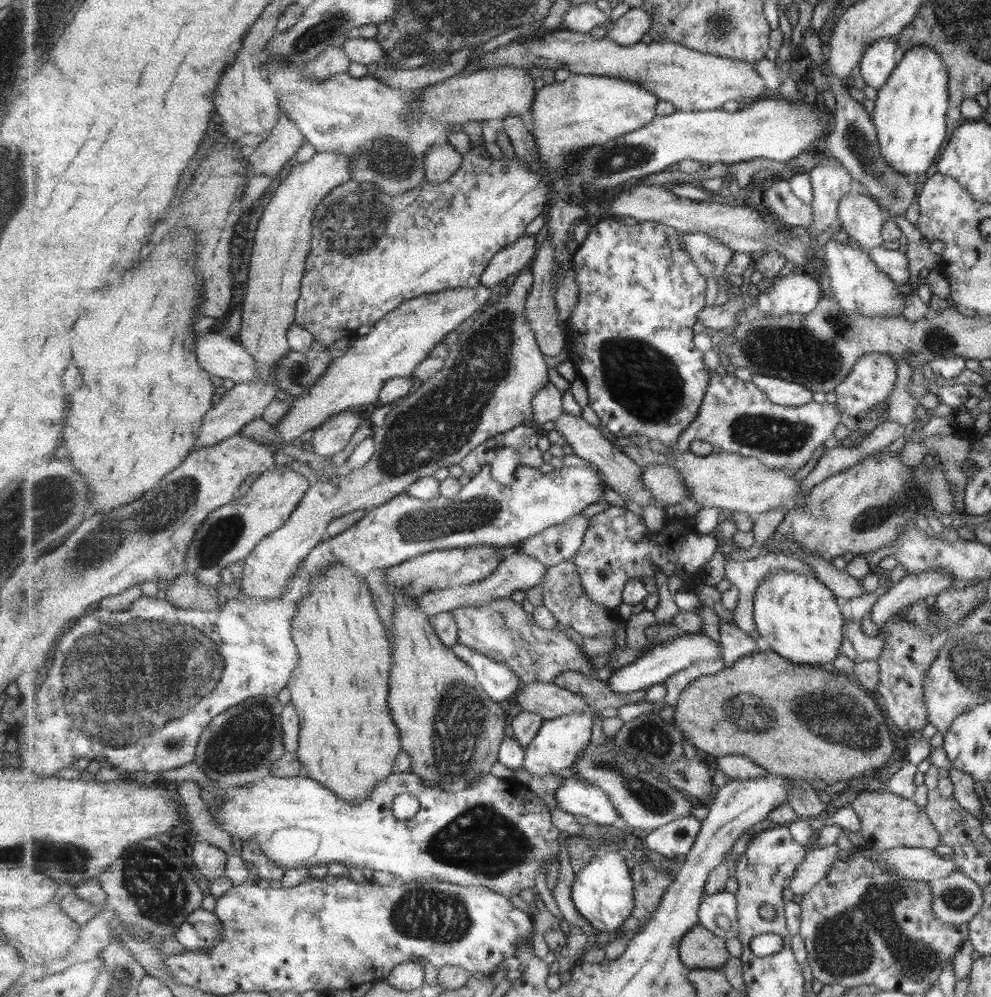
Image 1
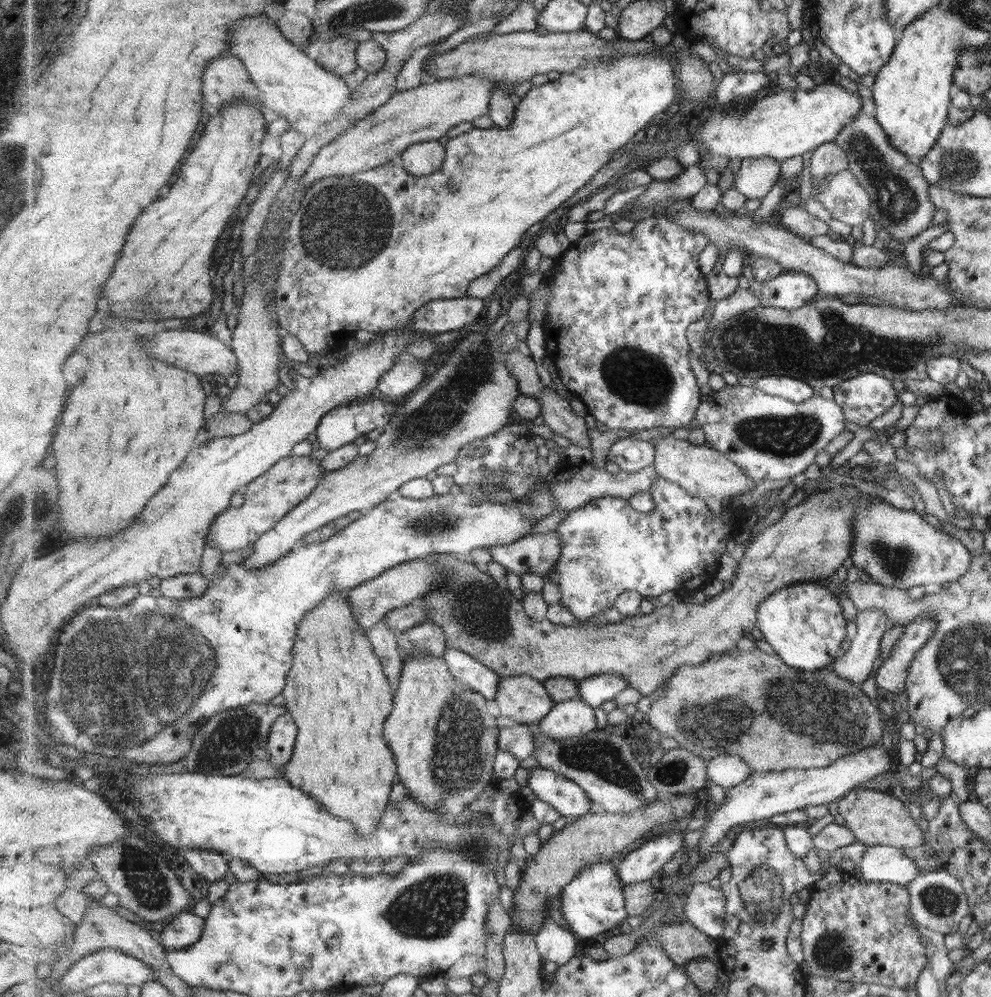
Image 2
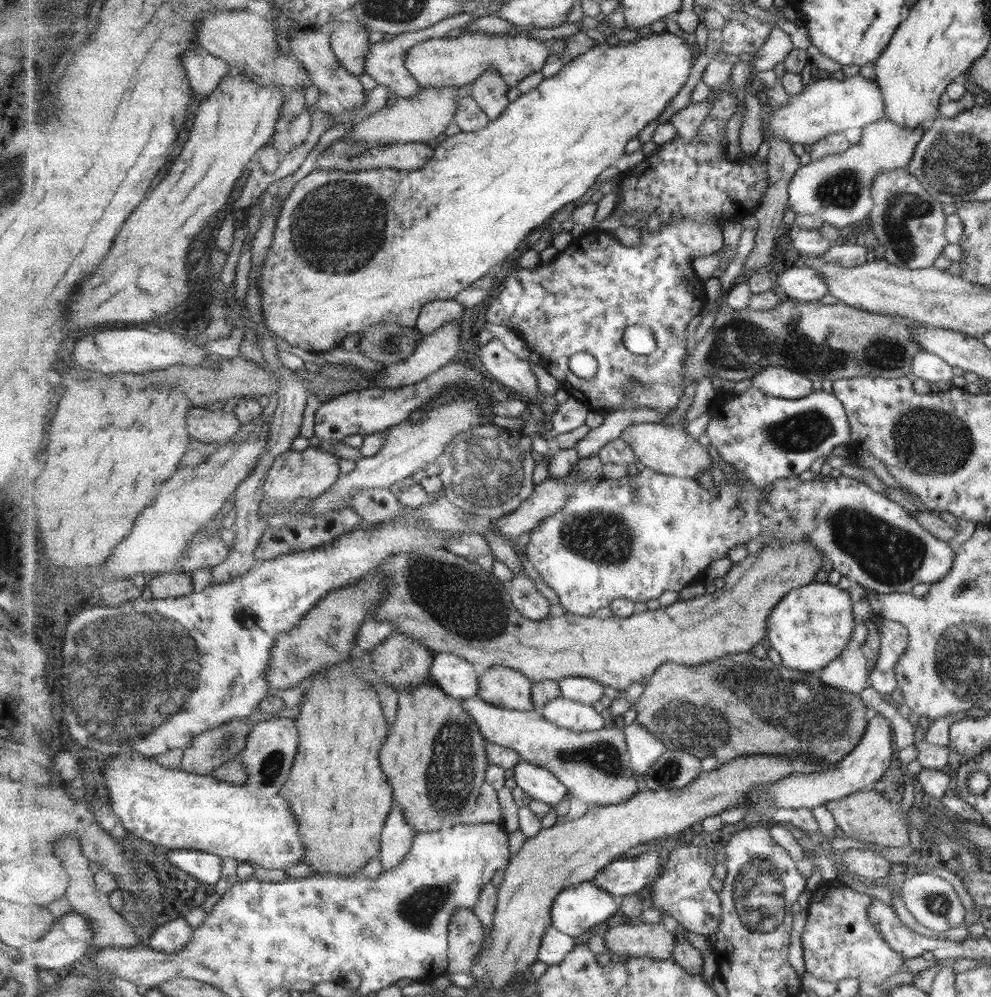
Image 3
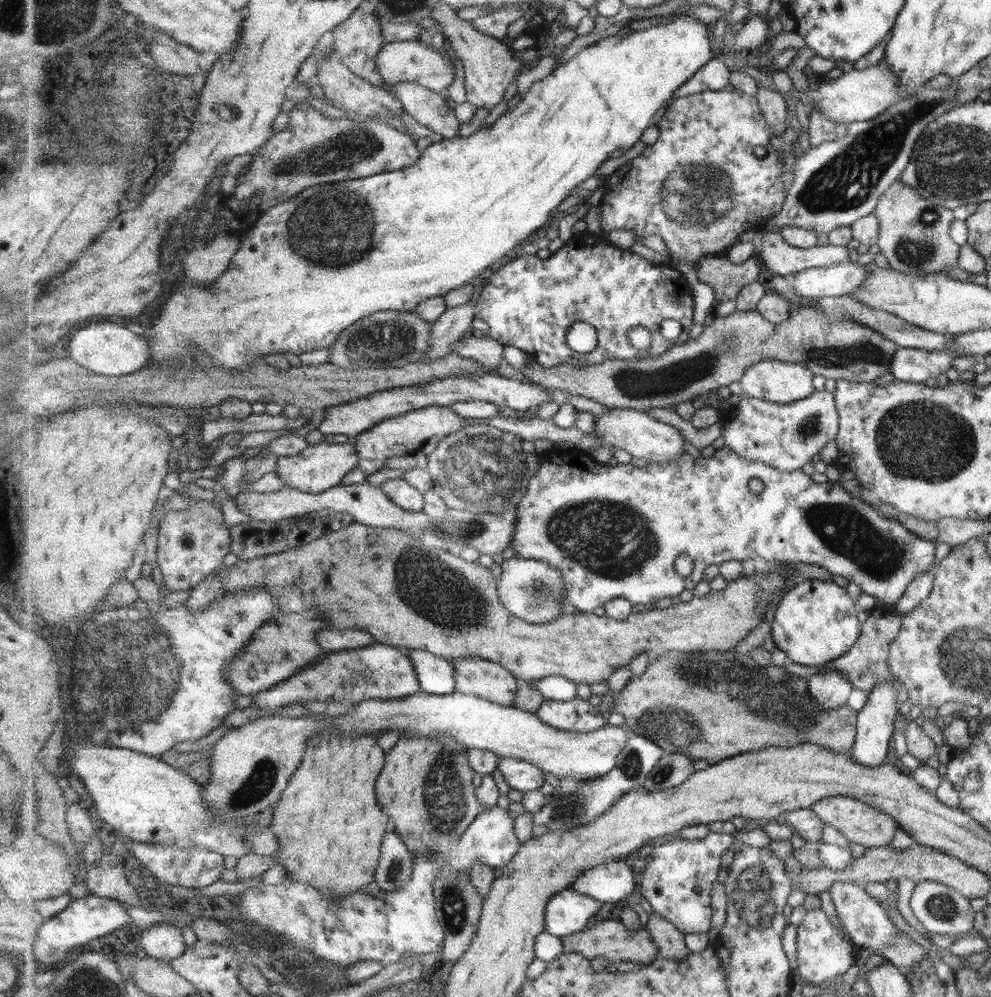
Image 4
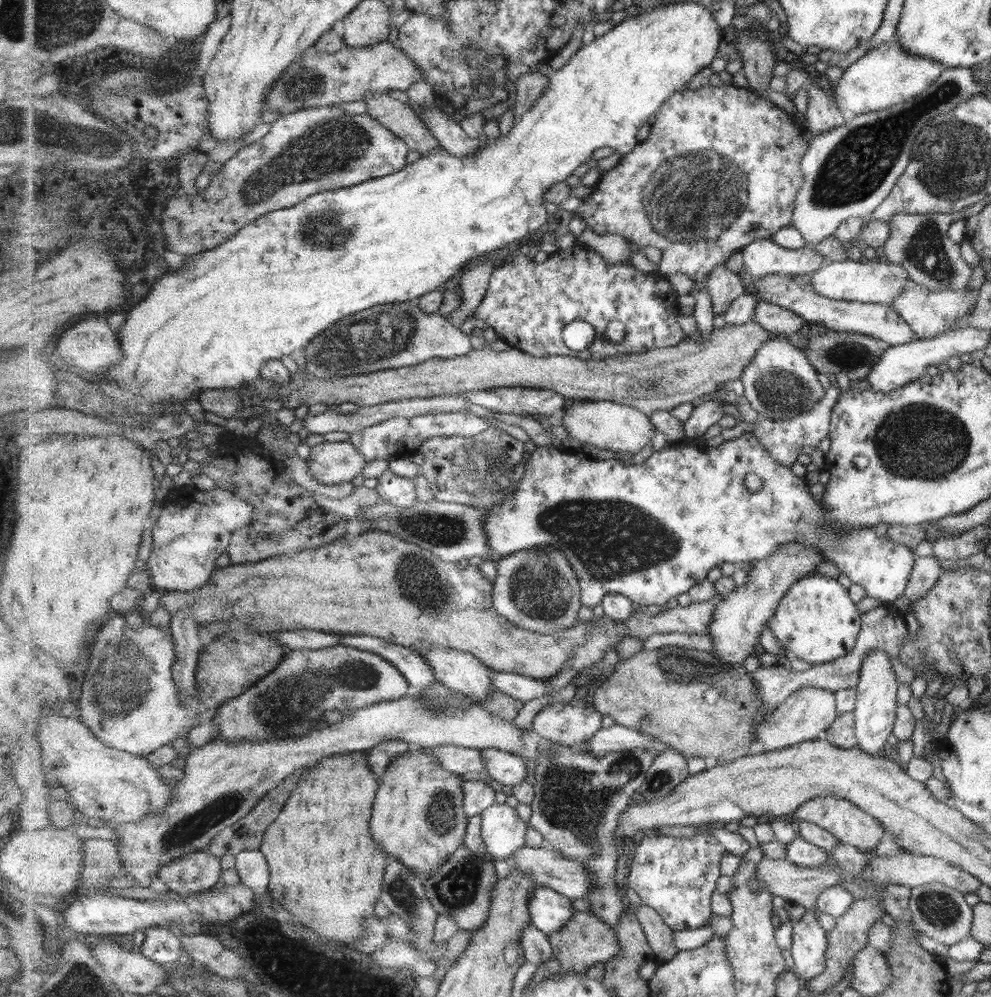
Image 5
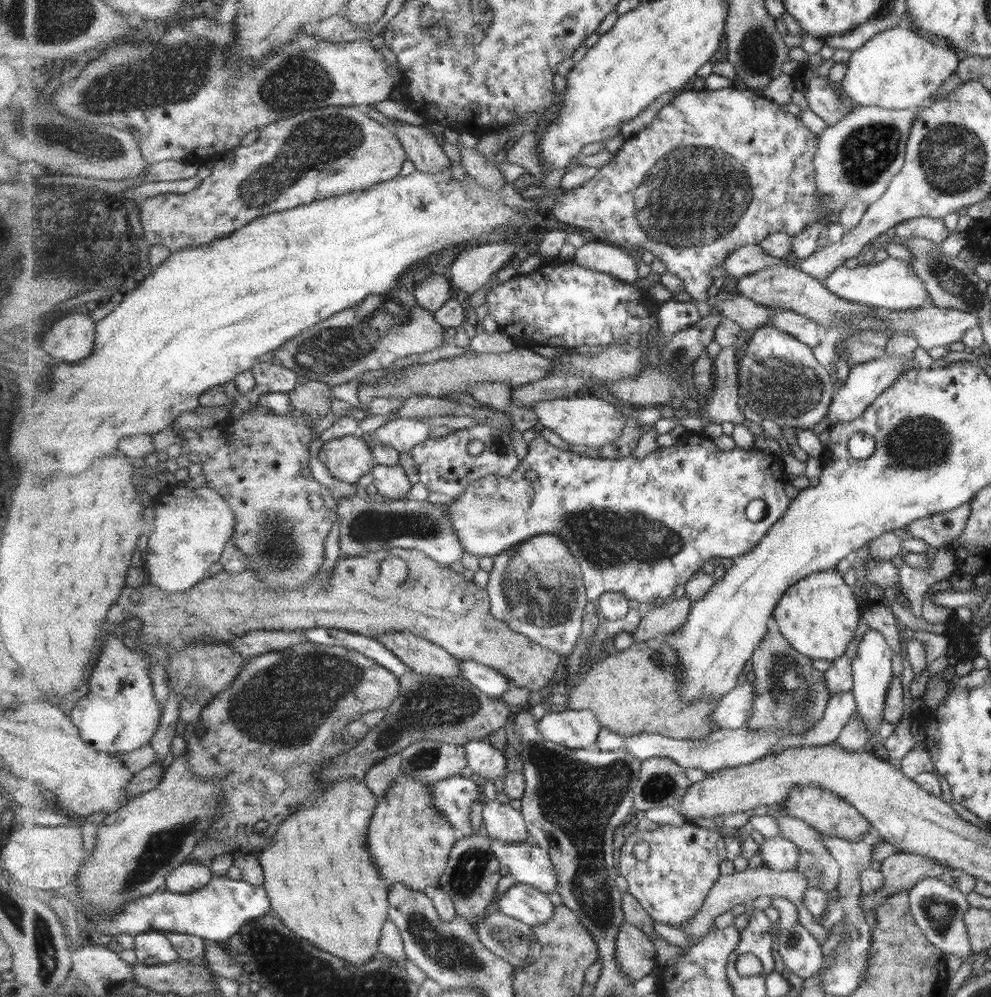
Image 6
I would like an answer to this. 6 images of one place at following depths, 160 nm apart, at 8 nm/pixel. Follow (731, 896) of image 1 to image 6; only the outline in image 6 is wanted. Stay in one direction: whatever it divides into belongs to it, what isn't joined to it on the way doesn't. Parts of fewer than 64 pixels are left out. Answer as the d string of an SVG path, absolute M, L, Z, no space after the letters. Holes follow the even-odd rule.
M693 823L681 826L661 825L658 829L645 831L628 831L625 843L620 848L619 870L628 882L628 892L631 893L645 907L645 910L659 922L671 926L682 926L691 920L704 905L711 889L722 875L721 863L727 860L724 835L715 829L703 828ZM645 841L650 847L648 859L637 860L633 848L637 842Z

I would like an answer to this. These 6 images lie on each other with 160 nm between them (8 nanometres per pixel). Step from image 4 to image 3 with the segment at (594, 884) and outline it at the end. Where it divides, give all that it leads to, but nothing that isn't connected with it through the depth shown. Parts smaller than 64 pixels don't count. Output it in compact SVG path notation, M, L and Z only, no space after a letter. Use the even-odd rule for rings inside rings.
M656 851L641 854L638 858L616 860L605 867L592 880L599 888L621 899L638 893L647 884L653 884L661 870L661 858Z

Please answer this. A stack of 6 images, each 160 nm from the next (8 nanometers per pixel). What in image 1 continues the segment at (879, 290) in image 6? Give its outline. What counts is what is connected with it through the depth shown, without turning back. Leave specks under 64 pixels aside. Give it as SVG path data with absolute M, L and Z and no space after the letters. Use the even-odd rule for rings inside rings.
M804 271L790 272L773 282L758 296L761 316L811 314L819 300L815 276Z

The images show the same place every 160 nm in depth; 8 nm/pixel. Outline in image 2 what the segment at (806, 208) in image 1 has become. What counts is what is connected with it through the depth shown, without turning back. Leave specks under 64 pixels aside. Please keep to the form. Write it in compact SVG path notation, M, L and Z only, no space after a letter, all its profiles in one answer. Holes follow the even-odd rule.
M788 207L781 209L780 213L780 224L799 236L814 237L827 234L828 227L825 222L809 214L804 207Z

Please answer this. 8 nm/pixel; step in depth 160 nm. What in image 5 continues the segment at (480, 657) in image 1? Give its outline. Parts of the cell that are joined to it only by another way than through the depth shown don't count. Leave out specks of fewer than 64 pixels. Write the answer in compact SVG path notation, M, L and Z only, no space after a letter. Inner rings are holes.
M344 634L340 635L340 642L344 646L362 649L363 651L377 654L390 661L399 671L406 676L408 683L414 691L428 689L435 684L436 674L429 661L419 651L393 644L383 640L383 637Z

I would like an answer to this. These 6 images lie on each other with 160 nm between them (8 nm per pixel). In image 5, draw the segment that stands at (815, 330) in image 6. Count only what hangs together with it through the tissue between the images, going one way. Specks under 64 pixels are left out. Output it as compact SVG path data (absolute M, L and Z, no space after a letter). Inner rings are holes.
M760 301L756 306L753 320L768 332L779 335L801 332L806 324L806 321L796 312L767 301Z

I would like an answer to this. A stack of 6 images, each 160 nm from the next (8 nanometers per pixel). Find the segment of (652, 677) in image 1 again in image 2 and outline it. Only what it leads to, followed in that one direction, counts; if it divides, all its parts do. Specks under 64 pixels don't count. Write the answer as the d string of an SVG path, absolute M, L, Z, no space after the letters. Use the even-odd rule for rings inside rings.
M620 674L595 675L579 682L580 698L593 708L599 708L629 686L630 682Z

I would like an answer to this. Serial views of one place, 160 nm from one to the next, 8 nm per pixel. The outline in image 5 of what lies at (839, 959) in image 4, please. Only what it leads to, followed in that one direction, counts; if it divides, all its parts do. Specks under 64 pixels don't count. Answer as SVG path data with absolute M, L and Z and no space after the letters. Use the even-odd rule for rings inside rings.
M806 911L793 924L793 946L787 953L802 980L814 979L825 968L827 947L829 940L817 923L817 911Z

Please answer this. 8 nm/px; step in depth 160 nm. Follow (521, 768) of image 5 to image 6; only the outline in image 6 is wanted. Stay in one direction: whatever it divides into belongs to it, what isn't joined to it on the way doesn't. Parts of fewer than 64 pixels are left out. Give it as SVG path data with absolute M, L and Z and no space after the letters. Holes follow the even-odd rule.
M471 741L464 745L468 766L485 779L505 778L507 758L501 749L493 748L488 741Z

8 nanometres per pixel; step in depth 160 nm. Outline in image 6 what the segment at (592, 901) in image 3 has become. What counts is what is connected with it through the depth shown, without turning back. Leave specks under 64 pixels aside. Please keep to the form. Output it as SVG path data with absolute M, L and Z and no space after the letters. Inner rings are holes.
M515 883L507 892L495 896L493 907L525 924L547 924L555 914L555 904L546 892L527 883Z

